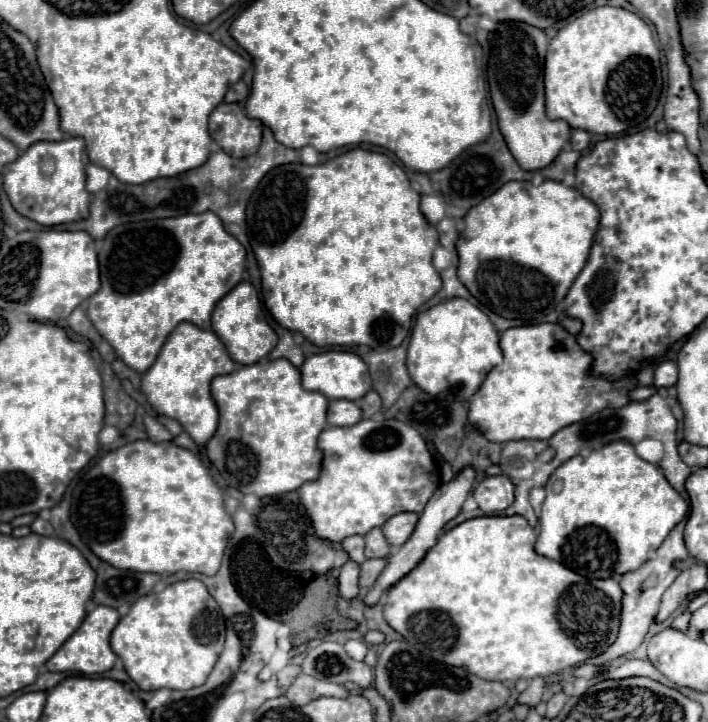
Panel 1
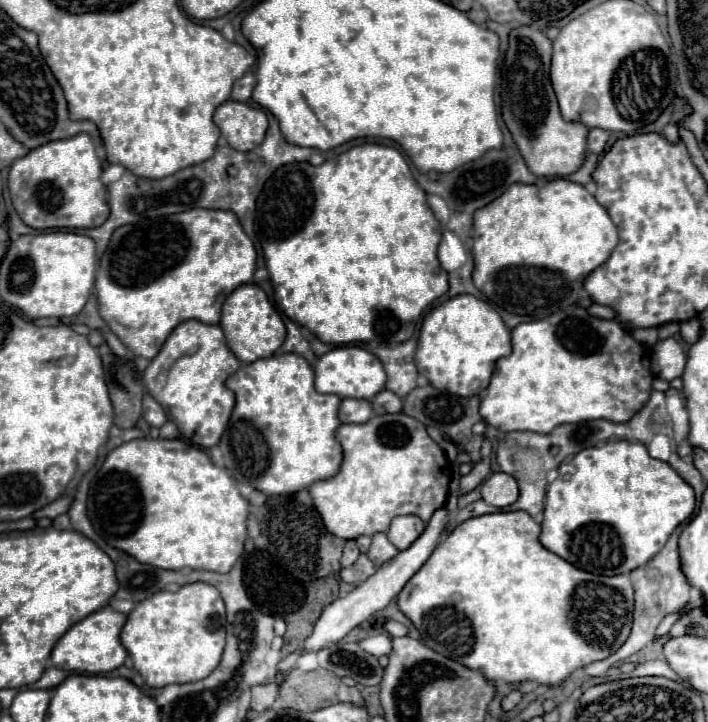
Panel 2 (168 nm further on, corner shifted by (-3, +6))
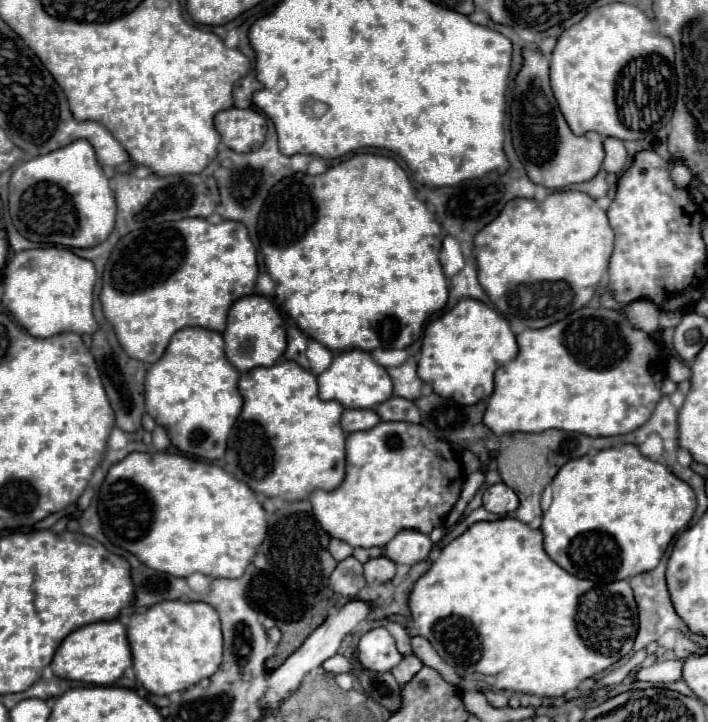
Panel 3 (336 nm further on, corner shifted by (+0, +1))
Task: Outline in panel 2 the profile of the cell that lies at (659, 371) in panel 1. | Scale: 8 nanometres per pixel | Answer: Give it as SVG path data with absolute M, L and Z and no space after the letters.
M675 338L659 340L653 346L651 370L657 378L663 378L667 382L671 382L673 378L679 378L685 370L685 362L687 362L687 356Z

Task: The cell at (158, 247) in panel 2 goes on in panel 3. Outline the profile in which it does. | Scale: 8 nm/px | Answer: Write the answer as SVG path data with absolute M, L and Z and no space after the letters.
M180 219L170 223L160 223L150 229L138 229L124 235L102 275L102 311L104 317L110 321L122 349L132 357L144 363L156 363L164 349L170 343L170 337L184 327L204 327L212 331L224 331L226 327L226 313L230 305L250 295L258 277L256 265L256 249L248 237L248 229L238 221L222 221L210 223L206 219Z

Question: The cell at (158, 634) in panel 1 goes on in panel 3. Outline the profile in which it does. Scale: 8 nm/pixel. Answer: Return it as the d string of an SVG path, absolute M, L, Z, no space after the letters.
M160 601L146 613L134 613L128 625L128 643L136 679L154 695L170 695L196 685L212 677L222 661L220 619L202 601Z

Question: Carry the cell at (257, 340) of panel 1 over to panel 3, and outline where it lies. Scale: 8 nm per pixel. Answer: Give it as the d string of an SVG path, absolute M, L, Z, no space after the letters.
M246 295L234 301L228 311L228 321L224 329L224 351L228 361L240 371L246 373L254 367L270 367L282 359L286 349L286 329L284 319L278 309L264 295Z

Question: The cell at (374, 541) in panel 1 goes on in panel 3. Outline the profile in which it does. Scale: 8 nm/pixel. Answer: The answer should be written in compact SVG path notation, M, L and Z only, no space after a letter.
M380 555L380 557L364 563L364 575L366 575L368 583L384 585L384 583L392 581L392 577L396 575L396 563L392 559L388 559L386 555Z

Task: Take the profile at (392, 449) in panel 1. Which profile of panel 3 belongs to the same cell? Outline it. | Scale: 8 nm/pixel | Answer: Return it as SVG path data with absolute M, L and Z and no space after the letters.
M378 423L370 431L356 431L346 437L346 477L334 491L314 491L310 503L322 529L352 547L384 547L400 529L430 533L442 525L458 501L464 471L450 445L432 437L428 429L412 423Z

